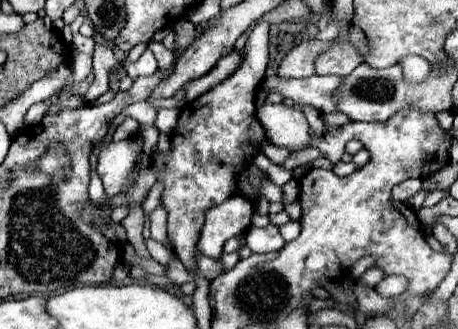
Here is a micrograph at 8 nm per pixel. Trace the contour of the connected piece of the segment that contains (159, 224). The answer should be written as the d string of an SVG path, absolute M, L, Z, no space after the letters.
M159 206L151 212L153 218L153 240L169 246L169 238L167 238L167 212Z

